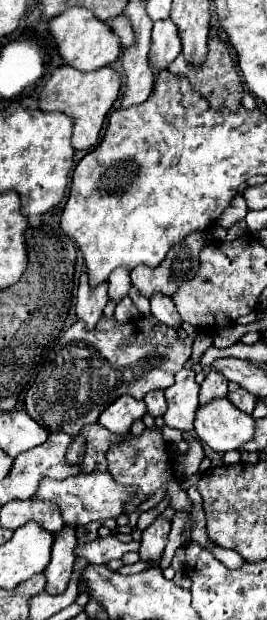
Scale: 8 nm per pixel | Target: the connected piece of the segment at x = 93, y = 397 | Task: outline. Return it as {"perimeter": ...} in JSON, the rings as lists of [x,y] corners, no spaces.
{"perimeter":[[[140,317],[130,323],[118,323],[116,319],[100,319],[94,329],[84,329],[82,321],[72,323],[58,339],[56,347],[50,351],[44,367],[40,369],[36,383],[30,387],[26,395],[26,411],[28,415],[44,425],[50,433],[64,431],[68,435],[78,435],[86,423],[96,423],[100,413],[116,401],[116,397],[130,395],[134,399],[144,399],[148,391],[166,389],[174,381],[174,373],[186,365],[190,359],[192,341],[178,339],[174,345],[166,345],[166,337],[158,335],[178,335],[178,327],[168,327],[160,323],[156,317]]]}

